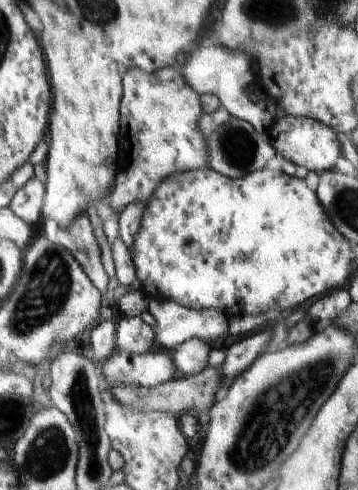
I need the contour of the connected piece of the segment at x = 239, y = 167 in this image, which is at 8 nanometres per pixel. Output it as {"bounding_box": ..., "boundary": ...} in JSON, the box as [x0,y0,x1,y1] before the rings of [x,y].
{"bounding_box":[203,115,277,178],"boundary":[[[230,115],[230,120],[224,126],[218,126],[212,134],[203,136],[208,146],[208,168],[220,172],[228,178],[244,178],[250,172],[262,170],[277,152],[270,146],[266,134],[256,132],[254,127],[244,120]]]}

